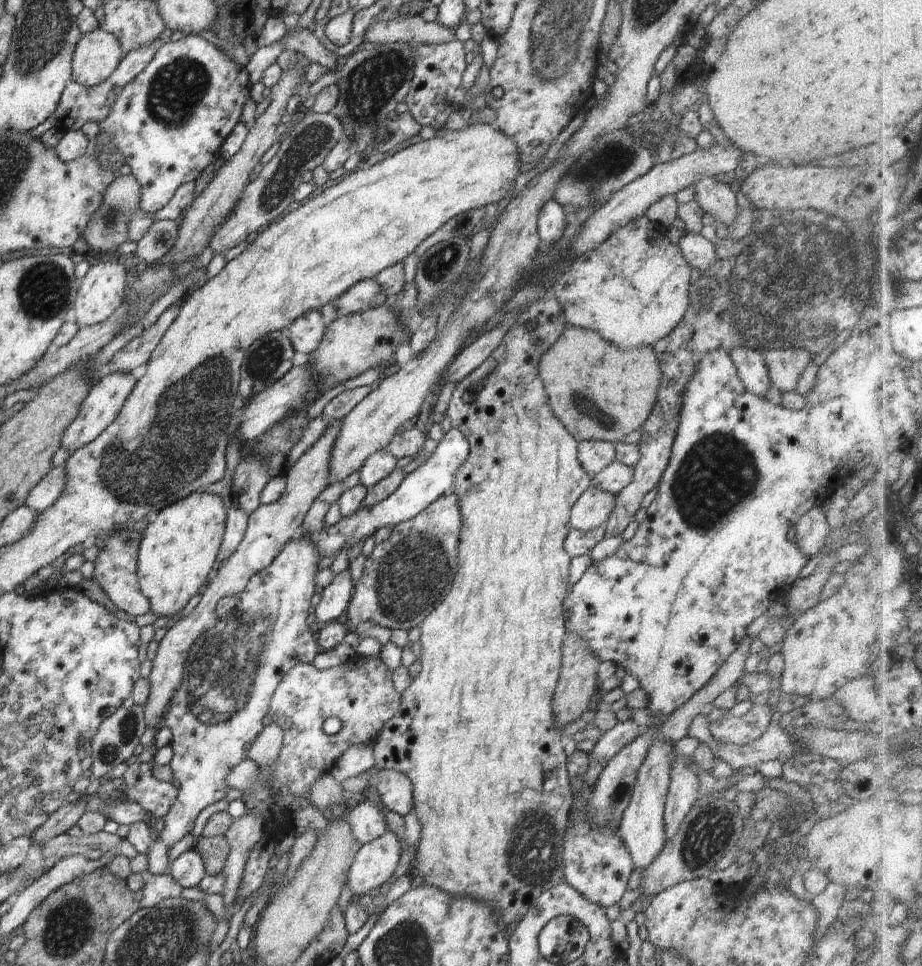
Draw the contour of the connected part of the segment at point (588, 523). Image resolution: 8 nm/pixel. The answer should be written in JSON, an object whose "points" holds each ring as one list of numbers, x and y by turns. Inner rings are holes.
{"points":[[592,484,588,486,571,508,569,521,572,528,580,532,598,528,614,510,615,497]]}

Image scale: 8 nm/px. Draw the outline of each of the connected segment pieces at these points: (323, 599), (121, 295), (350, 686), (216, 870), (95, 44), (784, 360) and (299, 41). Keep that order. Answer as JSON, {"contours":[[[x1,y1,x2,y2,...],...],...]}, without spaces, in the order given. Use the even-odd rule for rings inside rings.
{"contours":[[[348,568,335,576,332,583,324,587,323,592,316,598,312,611,317,621,323,624,337,621,342,612,348,608,354,585]],[[104,258,92,260,91,267,85,277,81,279,77,290,71,319,80,327,94,326,108,320,127,298,127,275,128,272,125,270,122,260,118,262,109,262]],[[358,654,345,663,324,670,317,670,311,663,300,663,293,666,284,675,283,681,272,695,269,706,269,714,271,714,273,722,283,730,283,745,278,760,276,764,272,764,268,776,264,776,260,769,258,782,254,784,250,796,246,796,246,800,242,796,247,814,264,817,266,835,278,838,285,830,294,829,291,824,293,820,291,803,295,797,303,796,310,803,311,786,324,774,330,773,337,758,340,758,353,744,374,742,386,721,398,712,401,694,396,692,393,686,392,675,393,671,378,656,366,658],[330,716,334,716,342,722,339,732,333,735,324,733,322,729,322,724],[285,811,291,813,291,817,290,815,285,816],[272,818,278,822,278,825,270,822]],[[200,835,196,838,194,849,202,856,207,875,216,876,223,872,230,853,225,836,205,837]],[[102,28,83,34,73,50,71,80,90,88,112,74,124,58,118,39]],[[777,348,760,350,765,360,769,377,782,393,794,391,801,372,809,365,811,354,801,348]],[[311,27,298,30,292,35,287,35,281,39,284,50,295,50,301,53,311,63,318,63,328,70,335,69,340,65,341,59,328,48,324,48,322,43,314,36]]]}

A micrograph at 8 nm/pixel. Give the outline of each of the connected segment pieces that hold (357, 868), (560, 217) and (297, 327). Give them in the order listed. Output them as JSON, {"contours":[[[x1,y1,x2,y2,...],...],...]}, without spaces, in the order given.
{"contours":[[[386,831,382,836,364,843,356,852,348,877,352,894,366,900,372,888,388,883,399,863,401,844,399,838]],[[556,200,544,203,537,220,537,233,543,244,548,246,559,244,567,221,564,210]],[[308,310,306,314,292,322,288,328,284,329,284,333,292,342,295,350,304,352,304,354,312,354,322,336,326,334,326,325,328,320,317,310]]]}

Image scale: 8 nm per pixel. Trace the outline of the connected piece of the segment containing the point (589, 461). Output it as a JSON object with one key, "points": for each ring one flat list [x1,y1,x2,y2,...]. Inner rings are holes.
{"points":[[594,439,580,441,577,451,580,464,591,477,616,462,615,446,610,441]]}

